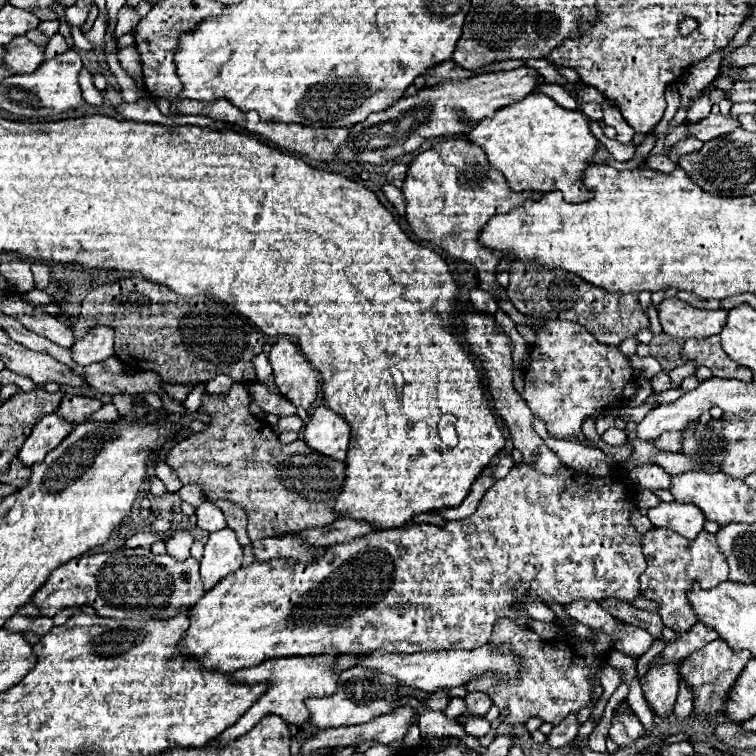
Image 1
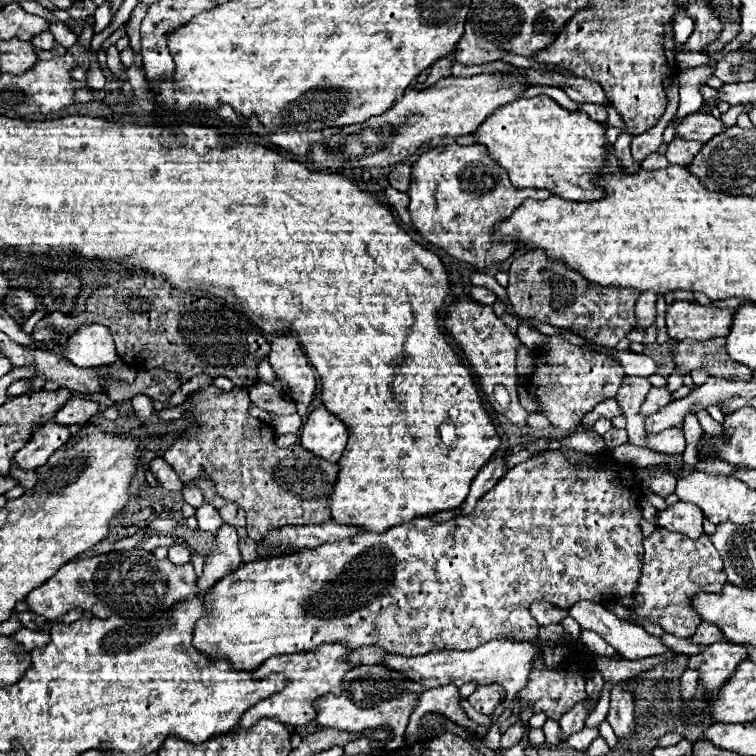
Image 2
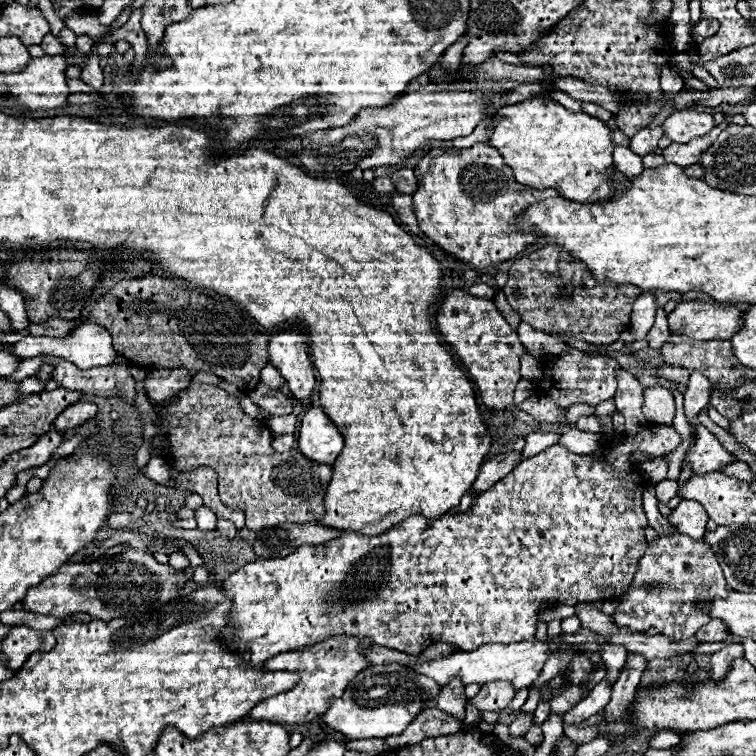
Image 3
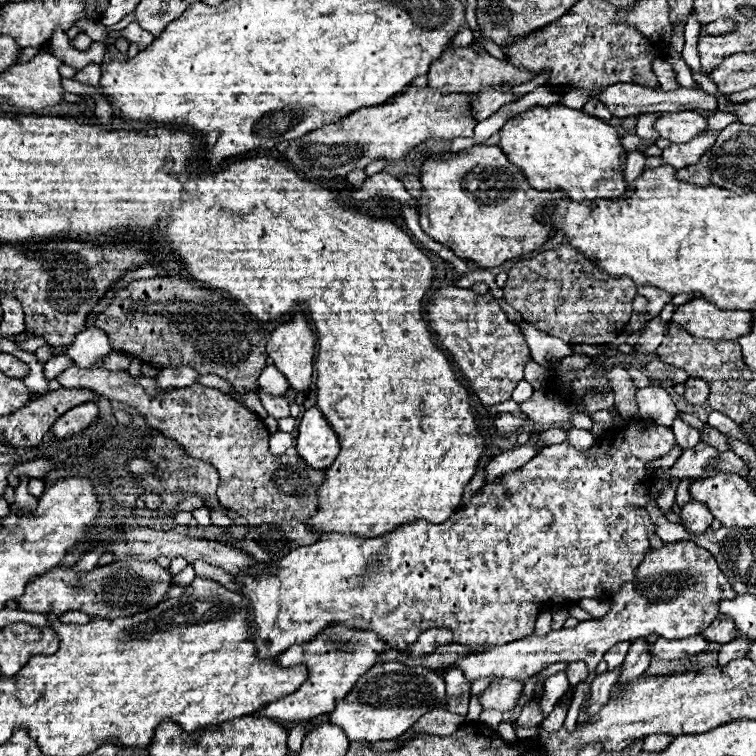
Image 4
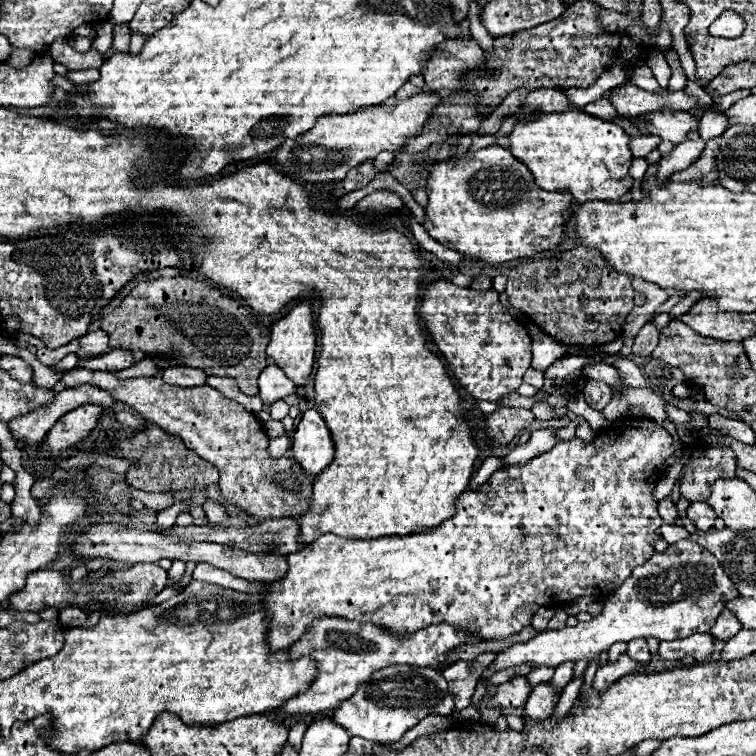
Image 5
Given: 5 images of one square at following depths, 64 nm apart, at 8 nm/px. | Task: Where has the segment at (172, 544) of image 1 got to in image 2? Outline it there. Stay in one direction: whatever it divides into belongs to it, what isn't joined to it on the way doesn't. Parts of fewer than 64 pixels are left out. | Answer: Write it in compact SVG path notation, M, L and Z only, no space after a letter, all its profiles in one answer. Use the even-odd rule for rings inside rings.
M170 546L168 548L168 558L174 562L174 564L186 564L190 562L190 554L184 546Z

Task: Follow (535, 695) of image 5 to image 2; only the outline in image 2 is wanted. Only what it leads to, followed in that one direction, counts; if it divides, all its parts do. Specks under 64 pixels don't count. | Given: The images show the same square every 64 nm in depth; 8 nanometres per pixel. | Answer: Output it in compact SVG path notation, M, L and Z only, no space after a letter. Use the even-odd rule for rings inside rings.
M516 722L514 726L510 726L504 734L502 734L502 740L500 740L500 754L506 750L506 748L512 748L514 744L518 744L524 734L528 730L528 724L526 722Z

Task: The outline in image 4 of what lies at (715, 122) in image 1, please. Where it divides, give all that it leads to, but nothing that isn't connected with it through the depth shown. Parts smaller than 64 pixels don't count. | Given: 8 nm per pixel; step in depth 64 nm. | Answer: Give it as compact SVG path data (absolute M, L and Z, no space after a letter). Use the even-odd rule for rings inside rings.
M690 110L668 112L656 120L654 130L660 134L660 138L670 140L672 144L684 144L706 130L706 116L700 116Z

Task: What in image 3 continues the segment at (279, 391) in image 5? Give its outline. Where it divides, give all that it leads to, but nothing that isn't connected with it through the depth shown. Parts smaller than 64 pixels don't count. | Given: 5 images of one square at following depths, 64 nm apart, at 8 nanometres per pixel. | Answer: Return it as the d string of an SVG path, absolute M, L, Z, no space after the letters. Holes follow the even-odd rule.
M272 364L264 366L264 370L260 372L260 382L272 390L278 390L284 386L284 378L280 376L280 372L276 372L276 368L272 368Z

